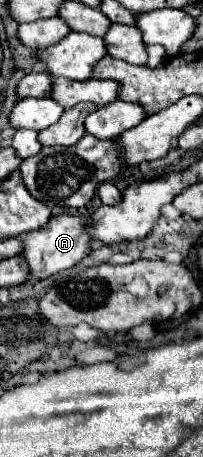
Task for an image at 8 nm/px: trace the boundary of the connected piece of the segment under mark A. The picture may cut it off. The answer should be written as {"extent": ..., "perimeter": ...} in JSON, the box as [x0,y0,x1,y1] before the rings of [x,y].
{"extent":[19,214,91,280],"perimeter":[[[69,214],[53,216],[51,222],[47,224],[47,230],[27,232],[21,238],[23,250],[19,256],[25,258],[25,262],[29,266],[29,280],[45,280],[45,278],[57,274],[61,270],[73,268],[77,262],[81,262],[83,256],[89,254],[91,238],[83,230],[87,220],[89,220],[89,216],[69,216]]]}

